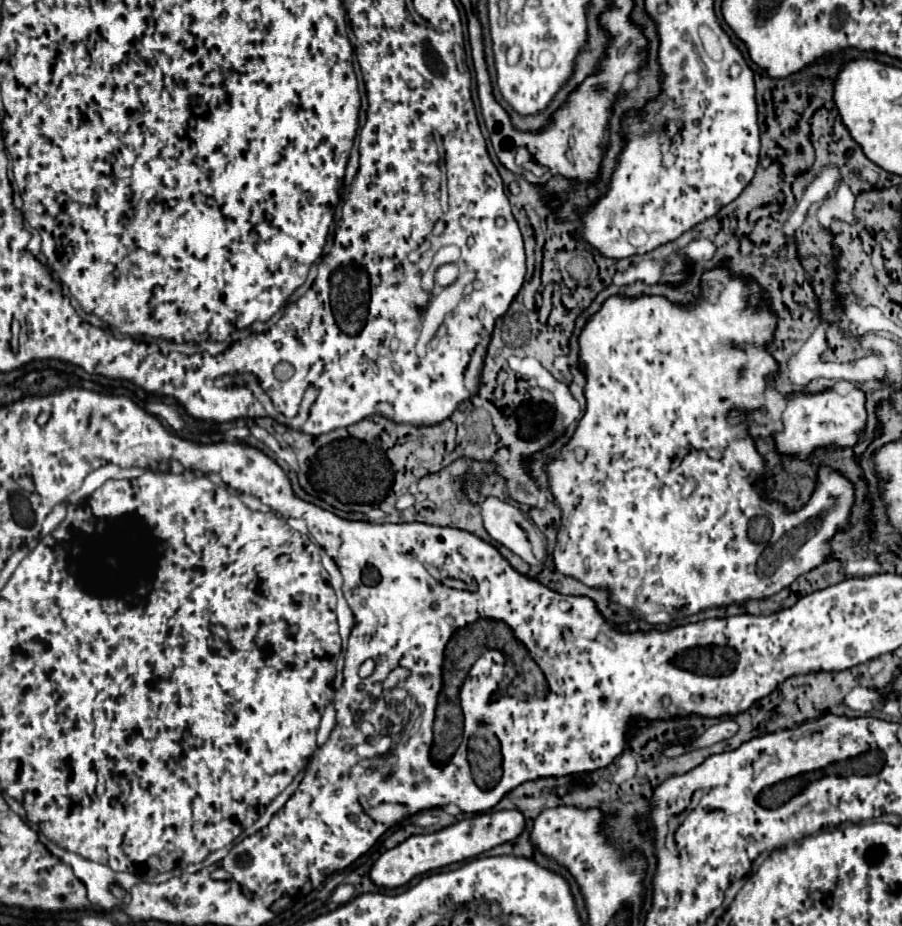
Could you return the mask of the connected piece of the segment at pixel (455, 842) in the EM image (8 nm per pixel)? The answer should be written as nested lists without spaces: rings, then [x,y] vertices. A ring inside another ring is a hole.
[[[491,811],[491,813],[473,815],[473,817],[463,819],[447,829],[437,831],[437,833],[409,837],[407,841],[399,843],[397,847],[385,851],[371,867],[369,879],[375,885],[387,887],[387,889],[407,885],[417,875],[423,875],[433,869],[441,869],[445,865],[451,865],[451,863],[457,863],[463,859],[477,857],[483,851],[489,851],[501,843],[507,843],[507,841],[515,839],[523,831],[523,827],[525,827],[525,819],[519,811]]]

